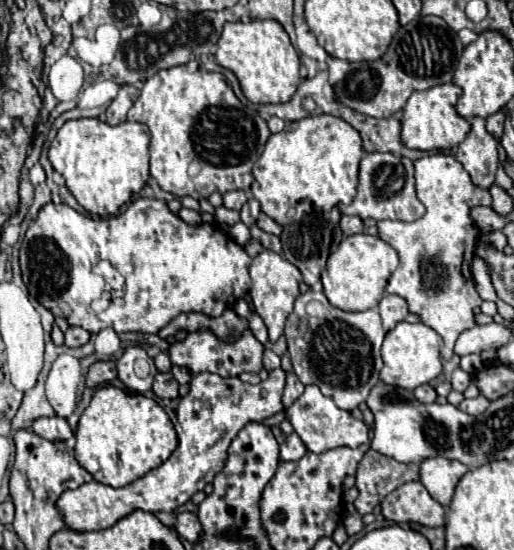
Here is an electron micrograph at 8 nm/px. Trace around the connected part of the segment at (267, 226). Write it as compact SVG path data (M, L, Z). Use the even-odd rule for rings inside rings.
M261 213L261 215L259 215L259 219L257 219L257 225L259 225L263 231L267 231L267 233L273 233L273 235L281 235L281 231L283 231L283 227L281 227L279 223L275 223L271 217L267 217L265 213Z

